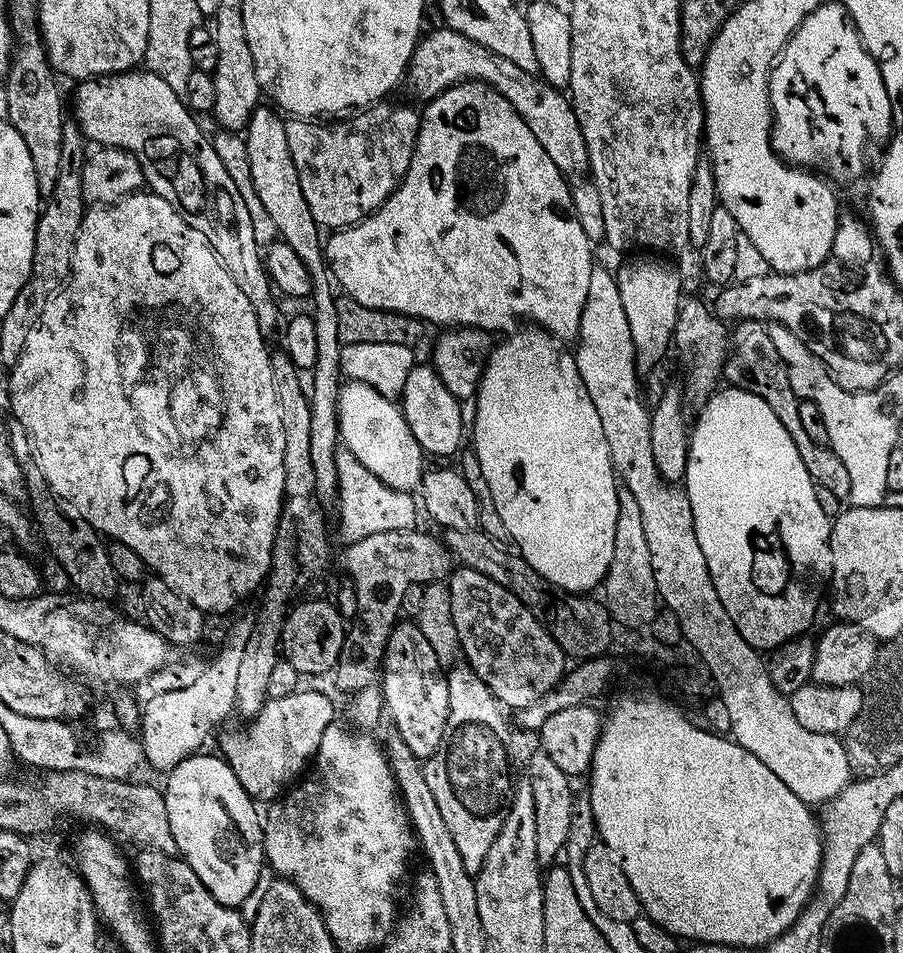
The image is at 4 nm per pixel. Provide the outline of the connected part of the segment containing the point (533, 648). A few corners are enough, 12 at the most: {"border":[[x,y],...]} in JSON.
{"border":[[465,567],[448,585],[461,651],[505,709],[570,666],[512,592]]}

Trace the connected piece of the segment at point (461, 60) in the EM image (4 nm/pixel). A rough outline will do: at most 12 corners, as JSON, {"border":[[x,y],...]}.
{"border":[[441,26],[419,42],[402,90],[427,104],[495,79],[485,48]]}

